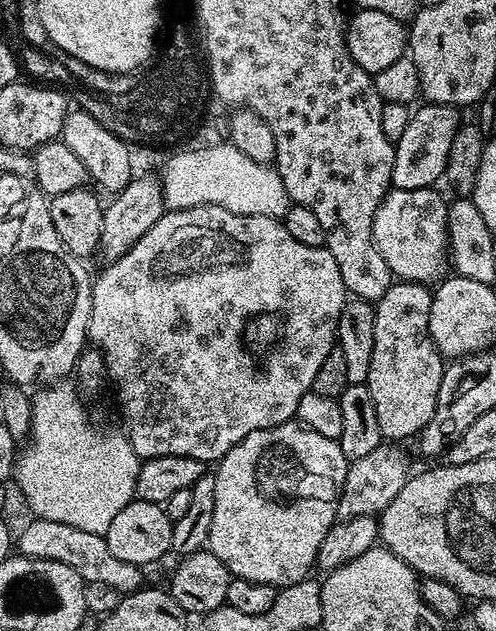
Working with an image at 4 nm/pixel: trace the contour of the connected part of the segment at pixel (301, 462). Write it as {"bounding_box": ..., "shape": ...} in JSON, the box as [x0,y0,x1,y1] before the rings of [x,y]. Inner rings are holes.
{"bounding_box":[208,422,348,590],"shape":[[[291,422],[248,434],[216,464],[216,510],[208,550],[228,566],[231,577],[248,582],[273,584],[281,590],[307,579],[318,563],[320,542],[336,522],[338,494],[348,461],[338,441],[323,438],[316,430]]]}

